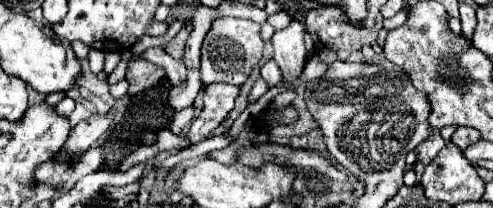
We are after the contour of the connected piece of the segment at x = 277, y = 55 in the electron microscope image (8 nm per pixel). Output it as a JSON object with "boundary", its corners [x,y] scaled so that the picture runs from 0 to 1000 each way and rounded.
{"boundary":[[[596,91],[580,139],[556,159],[552,216],[556,216],[556,293],[572,341],[576,399],[600,389],[625,284],[617,226],[617,120]]]}

